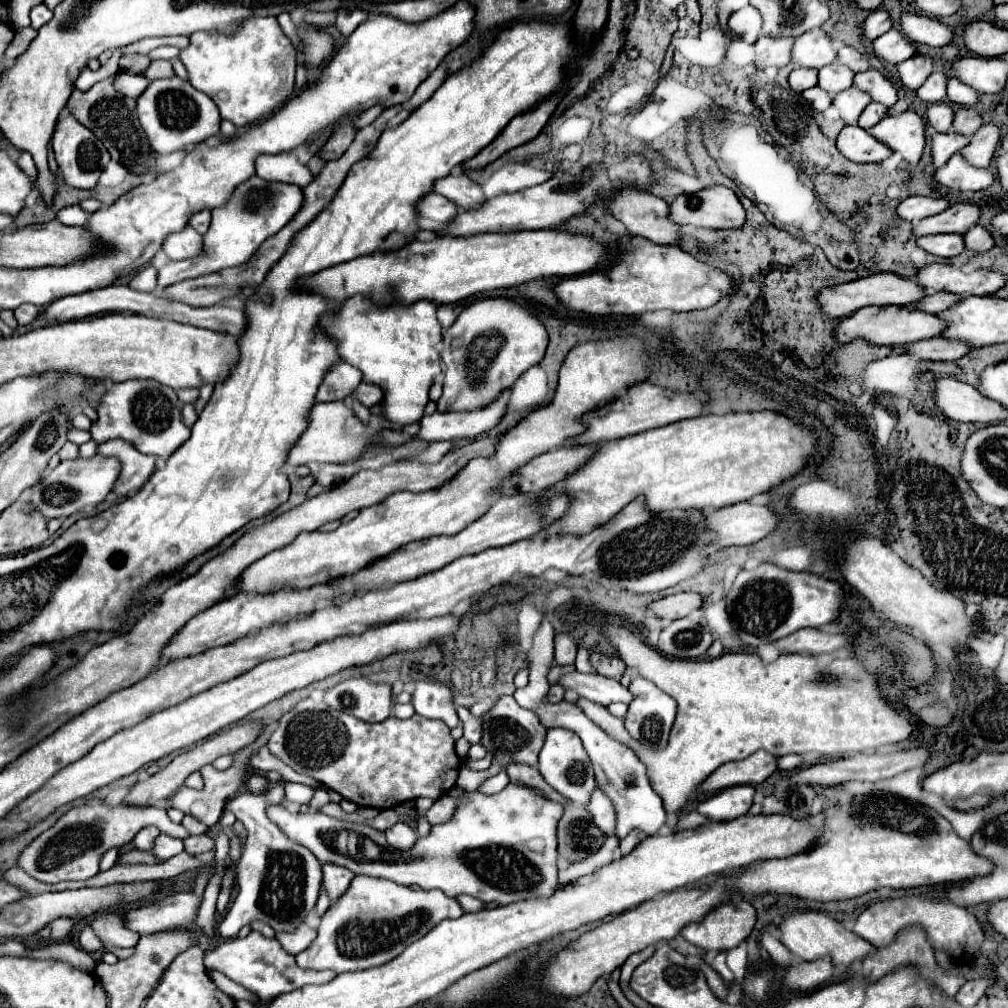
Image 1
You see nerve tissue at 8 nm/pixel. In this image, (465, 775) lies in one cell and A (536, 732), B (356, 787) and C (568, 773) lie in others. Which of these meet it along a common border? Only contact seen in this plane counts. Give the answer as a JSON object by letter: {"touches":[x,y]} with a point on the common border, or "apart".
{"A":{"touches":[498,762]},"B":{"touches":[458,774]},"C":"apart"}

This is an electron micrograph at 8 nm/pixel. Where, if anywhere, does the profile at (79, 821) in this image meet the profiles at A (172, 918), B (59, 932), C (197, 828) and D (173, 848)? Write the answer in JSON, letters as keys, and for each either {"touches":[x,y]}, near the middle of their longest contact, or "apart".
{"A":"apart","B":"apart","C":{"touches":[185,828]},"D":{"touches":[171,836]}}

